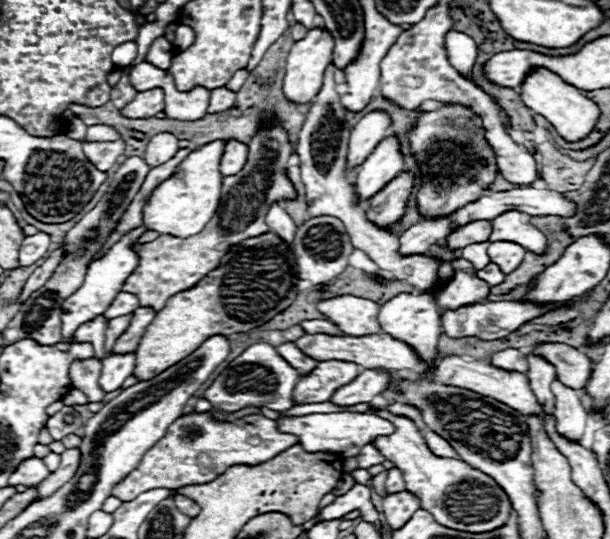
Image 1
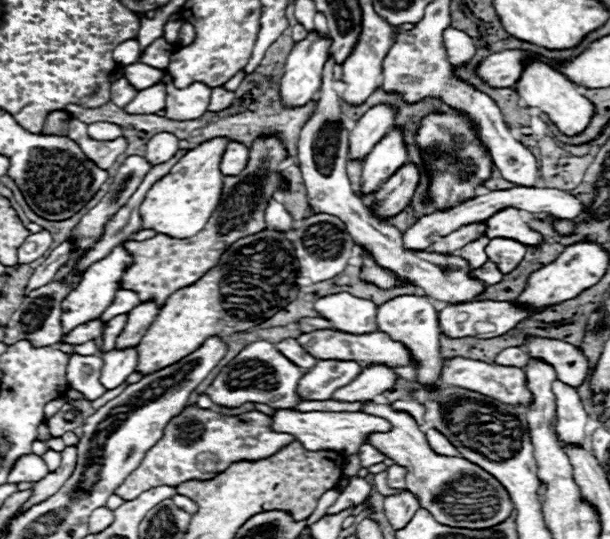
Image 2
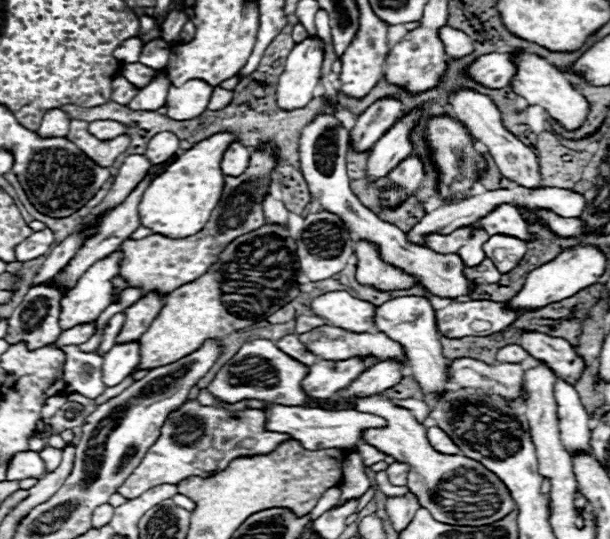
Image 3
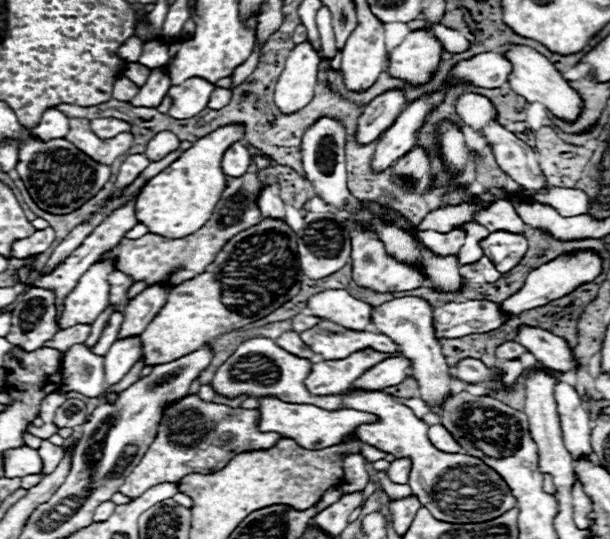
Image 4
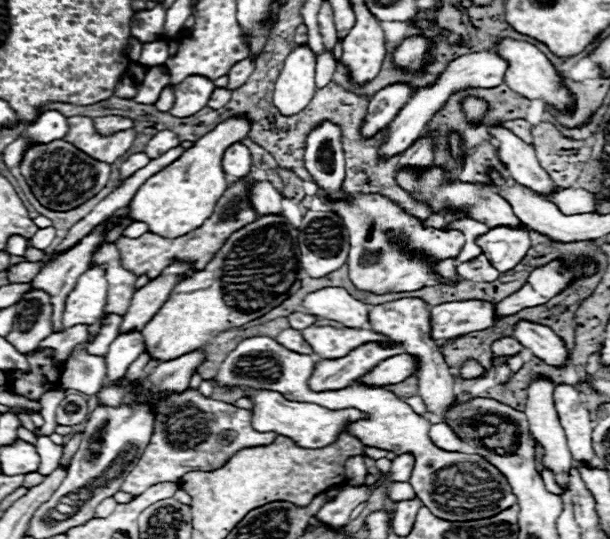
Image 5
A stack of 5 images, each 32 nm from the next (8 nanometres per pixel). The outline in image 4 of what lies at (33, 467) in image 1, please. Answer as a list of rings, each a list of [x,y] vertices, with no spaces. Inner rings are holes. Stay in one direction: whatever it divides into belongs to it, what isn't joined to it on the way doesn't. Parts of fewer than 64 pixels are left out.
[[[20,446],[12,448],[12,452],[4,452],[4,474],[8,478],[40,474],[40,470],[42,470],[42,460],[38,452],[30,446]]]

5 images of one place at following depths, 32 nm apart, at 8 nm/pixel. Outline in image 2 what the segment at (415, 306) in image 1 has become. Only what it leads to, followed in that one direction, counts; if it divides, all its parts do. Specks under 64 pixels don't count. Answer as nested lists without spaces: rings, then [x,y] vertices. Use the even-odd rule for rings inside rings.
[[[398,296],[398,298],[392,298],[386,304],[378,306],[378,312],[376,312],[378,330],[392,336],[392,340],[404,342],[404,346],[412,352],[416,380],[428,388],[440,386],[442,362],[444,362],[444,358],[440,354],[440,342],[438,342],[442,332],[440,332],[436,314],[438,312],[434,310],[434,306],[428,302],[426,296]]]

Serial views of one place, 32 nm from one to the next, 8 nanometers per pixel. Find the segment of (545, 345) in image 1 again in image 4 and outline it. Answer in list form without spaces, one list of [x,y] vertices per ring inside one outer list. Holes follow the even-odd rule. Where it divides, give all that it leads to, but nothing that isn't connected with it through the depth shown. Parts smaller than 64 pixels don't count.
[[[520,326],[518,328],[518,342],[526,350],[530,350],[548,368],[566,372],[576,366],[568,344],[560,336],[554,336],[548,330],[542,330],[536,326]]]

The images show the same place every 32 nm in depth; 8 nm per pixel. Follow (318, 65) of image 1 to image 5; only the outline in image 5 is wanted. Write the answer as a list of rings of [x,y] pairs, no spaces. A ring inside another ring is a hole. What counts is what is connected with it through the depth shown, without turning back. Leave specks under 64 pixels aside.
[[[304,44],[294,48],[274,84],[274,104],[284,116],[292,116],[308,106],[316,92],[316,54]]]

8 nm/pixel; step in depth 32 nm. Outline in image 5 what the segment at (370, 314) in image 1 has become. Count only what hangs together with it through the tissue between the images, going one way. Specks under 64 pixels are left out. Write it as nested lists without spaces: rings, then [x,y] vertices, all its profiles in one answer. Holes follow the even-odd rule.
[[[326,286],[316,292],[310,292],[302,300],[304,312],[336,320],[348,328],[370,328],[368,324],[368,304],[352,298],[344,288]]]

